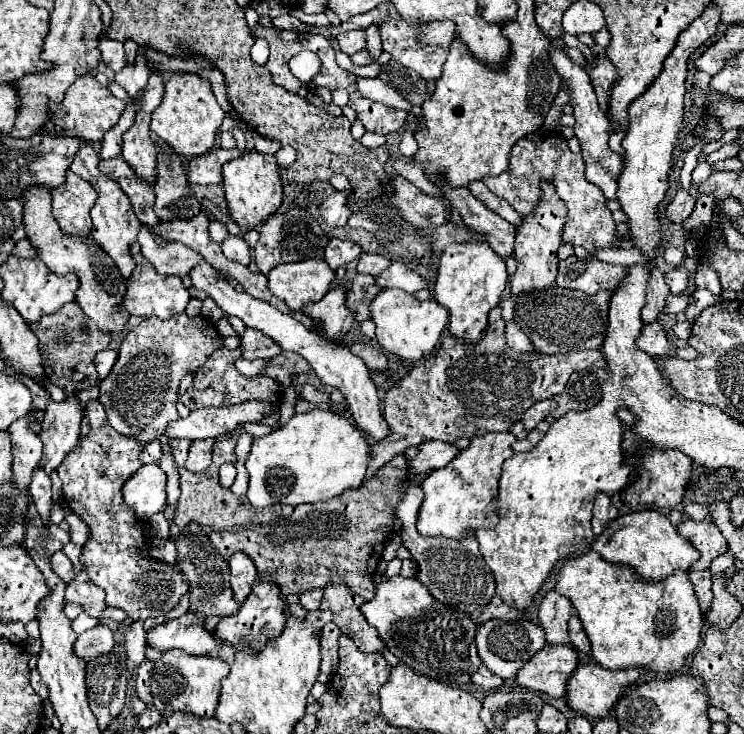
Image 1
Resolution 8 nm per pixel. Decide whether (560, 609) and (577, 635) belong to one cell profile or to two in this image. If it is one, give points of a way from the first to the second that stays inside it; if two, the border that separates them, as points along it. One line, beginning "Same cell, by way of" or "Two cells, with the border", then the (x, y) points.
Two cells, with the border (573, 646), (572, 642), (570, 642), (569, 637), (569, 621), (574, 612)

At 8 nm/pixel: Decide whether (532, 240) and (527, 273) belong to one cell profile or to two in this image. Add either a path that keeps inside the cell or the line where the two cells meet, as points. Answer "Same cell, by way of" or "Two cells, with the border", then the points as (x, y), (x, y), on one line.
Same cell, by way of (533, 257)

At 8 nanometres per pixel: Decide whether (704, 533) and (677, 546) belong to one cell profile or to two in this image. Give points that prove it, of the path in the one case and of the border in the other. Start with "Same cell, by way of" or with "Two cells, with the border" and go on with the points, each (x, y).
Two cells, with the border (676, 526), (678, 534), (681, 534), (682, 538), (686, 538), (700, 553), (700, 558), (690, 566), (689, 570)

